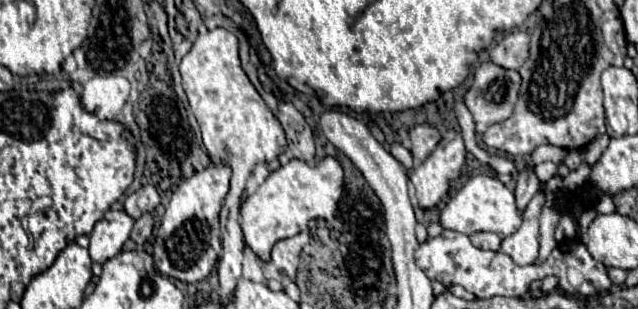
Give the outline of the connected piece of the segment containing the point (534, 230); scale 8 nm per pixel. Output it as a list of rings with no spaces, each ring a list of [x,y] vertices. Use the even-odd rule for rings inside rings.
[[[543,194],[533,196],[529,206],[523,212],[523,222],[517,232],[505,236],[501,240],[501,250],[511,256],[511,260],[519,266],[533,264],[539,250],[539,216],[543,208]]]

